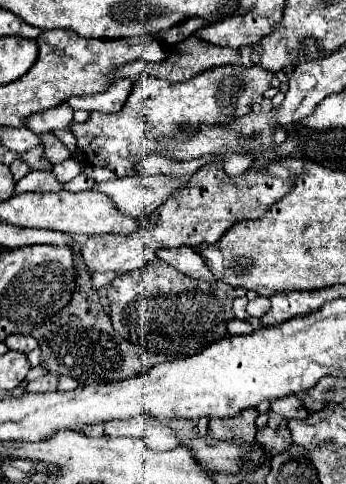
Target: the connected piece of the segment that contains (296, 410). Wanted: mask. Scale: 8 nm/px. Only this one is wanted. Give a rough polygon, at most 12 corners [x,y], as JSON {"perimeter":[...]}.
{"perimeter":[[298,397],[272,401],[268,427],[280,427],[290,419],[306,419]]}

